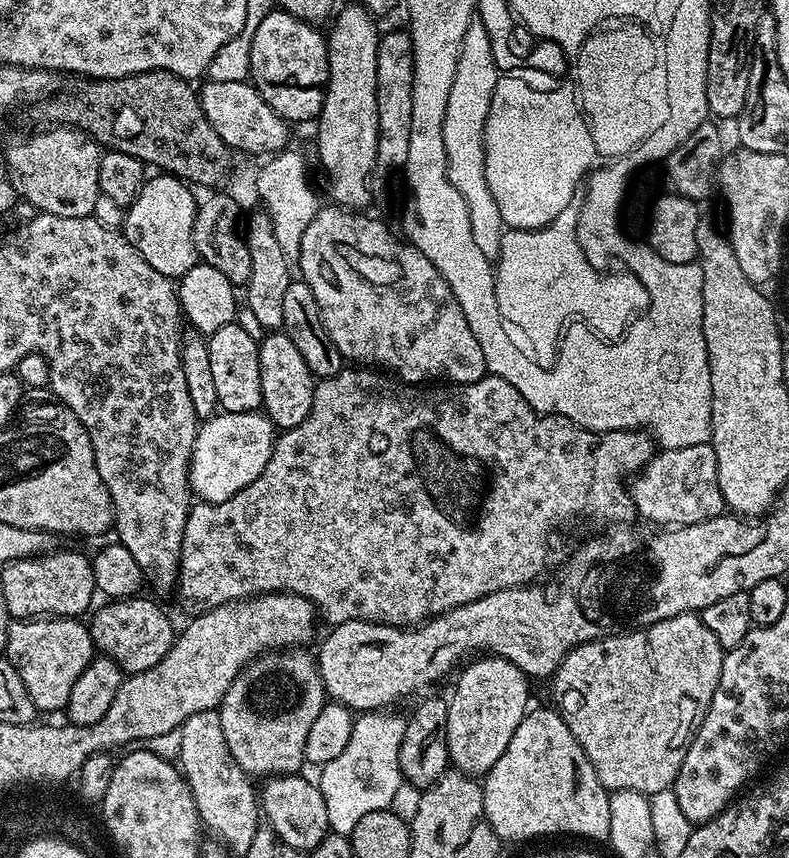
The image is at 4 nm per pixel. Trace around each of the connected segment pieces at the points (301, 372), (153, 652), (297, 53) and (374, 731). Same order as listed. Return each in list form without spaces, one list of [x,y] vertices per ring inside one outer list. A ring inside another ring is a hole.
[[[272,330],[265,336],[268,337],[259,341],[258,354],[262,378],[262,408],[277,429],[293,428],[310,414],[316,380],[310,366],[306,366],[298,346],[290,342],[290,338],[283,330]]]
[[[137,594],[127,600],[104,602],[100,609],[97,607],[91,613],[90,631],[95,651],[118,662],[125,674],[145,672],[158,666],[178,635],[177,629],[172,629],[171,618],[154,601],[142,597]]]
[[[279,10],[265,11],[262,19],[256,21],[256,29],[254,30],[254,38],[250,46],[250,83],[253,88],[258,90],[258,94],[266,103],[275,110],[276,113],[285,122],[293,122],[292,120],[312,120],[315,121],[320,115],[322,106],[324,105],[324,89],[328,82],[328,42],[325,33],[314,24],[307,24],[304,20],[294,18],[288,12],[281,12]]]
[[[392,710],[359,713],[352,721],[352,734],[346,750],[334,762],[319,769],[320,793],[326,798],[326,818],[331,831],[349,836],[354,826],[374,810],[393,807],[392,799],[405,783],[400,769],[402,734],[406,734],[407,719],[395,716]]]

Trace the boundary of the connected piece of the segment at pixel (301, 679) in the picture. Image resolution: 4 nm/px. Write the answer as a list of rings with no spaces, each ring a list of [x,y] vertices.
[[[304,646],[285,648],[265,652],[244,665],[244,669],[230,682],[230,690],[222,698],[218,709],[222,718],[222,735],[226,737],[226,746],[230,746],[230,754],[234,754],[234,762],[242,766],[249,777],[267,778],[277,774],[296,774],[305,767],[304,751],[306,750],[306,734],[310,734],[310,726],[314,726],[314,718],[322,714],[326,703],[324,679],[315,655],[308,653]]]

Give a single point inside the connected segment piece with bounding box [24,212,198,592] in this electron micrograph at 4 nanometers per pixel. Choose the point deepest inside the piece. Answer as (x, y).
(112, 322)

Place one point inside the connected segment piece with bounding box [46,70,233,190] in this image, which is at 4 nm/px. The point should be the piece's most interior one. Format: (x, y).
(156, 117)

